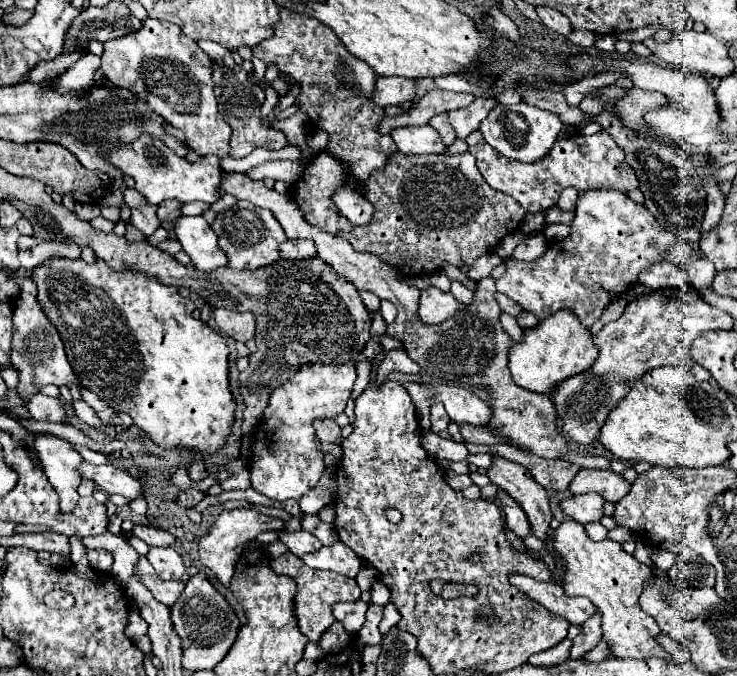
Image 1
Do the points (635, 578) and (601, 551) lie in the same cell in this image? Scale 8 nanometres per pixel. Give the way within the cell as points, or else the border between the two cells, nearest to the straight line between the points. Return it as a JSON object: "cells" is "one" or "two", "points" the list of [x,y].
{"cells":"one","points":[[615,555]]}

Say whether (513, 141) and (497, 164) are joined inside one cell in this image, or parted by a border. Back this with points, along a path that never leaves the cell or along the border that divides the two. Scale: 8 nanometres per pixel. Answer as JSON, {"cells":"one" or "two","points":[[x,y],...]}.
{"cells":"two","points":[[482,129],[485,142],[488,142],[496,151],[510,159],[517,159],[524,163],[535,163],[542,160],[551,152],[554,143],[558,139]]}

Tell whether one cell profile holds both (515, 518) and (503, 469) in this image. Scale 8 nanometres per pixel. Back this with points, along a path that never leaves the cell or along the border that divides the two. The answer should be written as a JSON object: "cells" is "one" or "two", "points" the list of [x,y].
{"cells":"two","points":[[500,491],[506,492],[524,509],[530,525],[532,525],[533,534]]}

